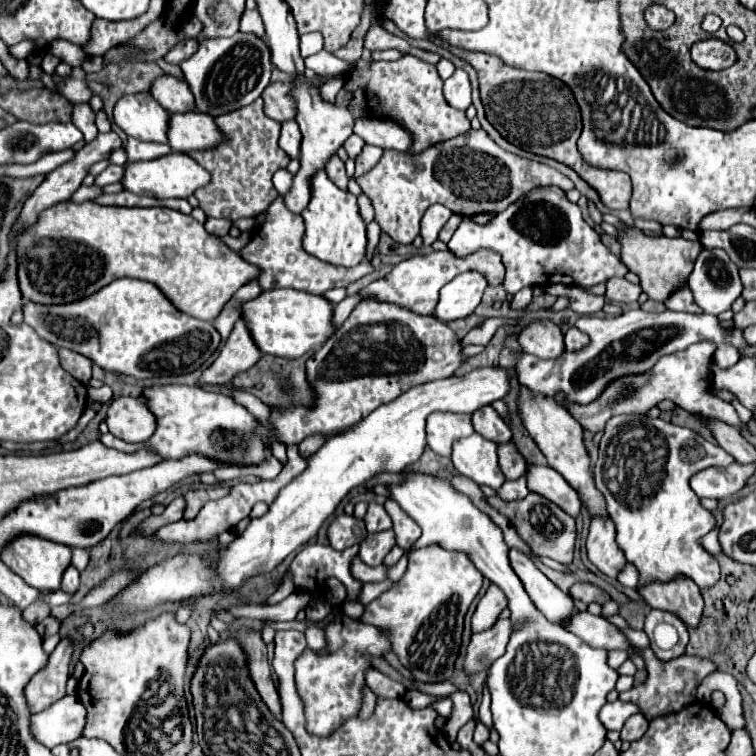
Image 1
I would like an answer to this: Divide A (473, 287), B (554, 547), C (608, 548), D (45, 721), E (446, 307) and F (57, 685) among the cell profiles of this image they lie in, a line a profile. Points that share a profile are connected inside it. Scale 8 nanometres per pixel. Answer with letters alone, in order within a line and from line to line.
A E
B
C
D
F

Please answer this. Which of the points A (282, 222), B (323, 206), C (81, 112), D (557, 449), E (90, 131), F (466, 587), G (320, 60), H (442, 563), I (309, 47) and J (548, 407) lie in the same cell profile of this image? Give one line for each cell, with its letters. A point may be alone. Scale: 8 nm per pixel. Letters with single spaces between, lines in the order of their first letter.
A
B
C E
D J
F H
G
I

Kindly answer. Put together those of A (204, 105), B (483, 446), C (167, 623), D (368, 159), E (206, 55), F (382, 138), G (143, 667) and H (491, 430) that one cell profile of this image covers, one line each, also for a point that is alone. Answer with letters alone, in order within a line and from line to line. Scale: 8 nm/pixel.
A E
B
C G
D
F
H

